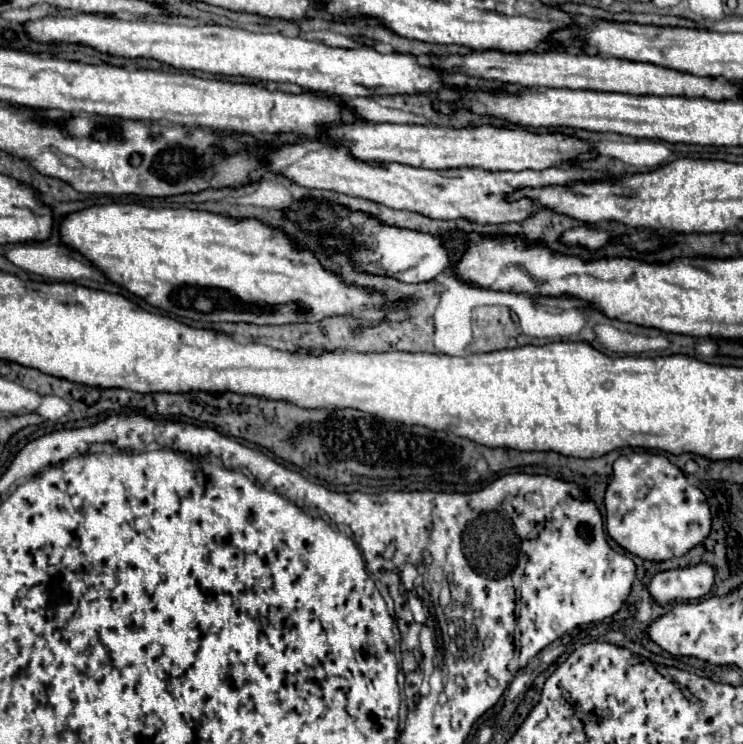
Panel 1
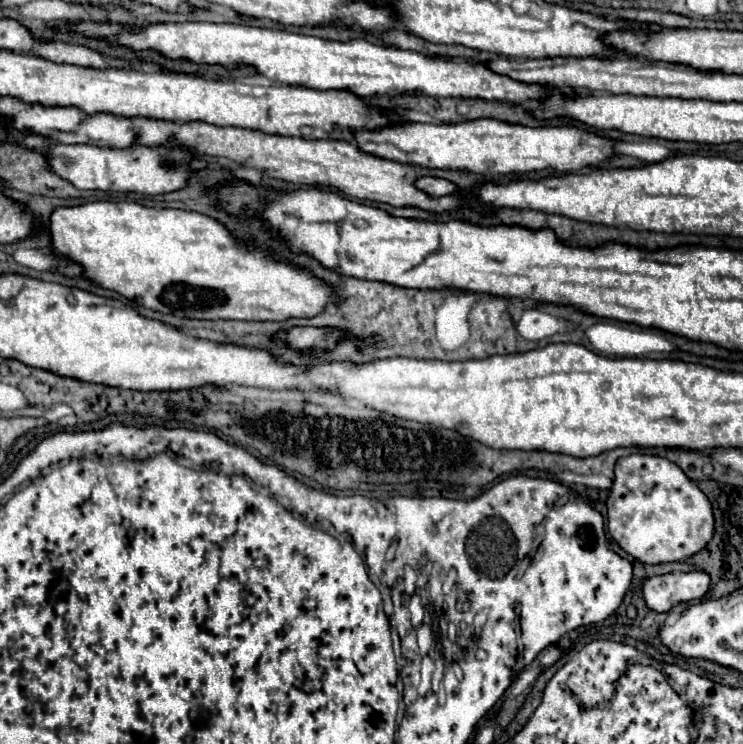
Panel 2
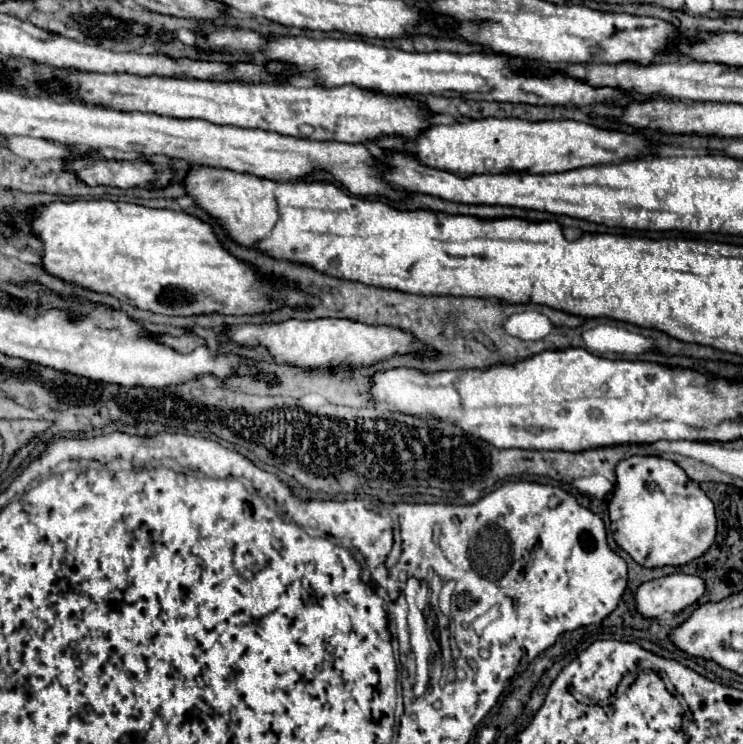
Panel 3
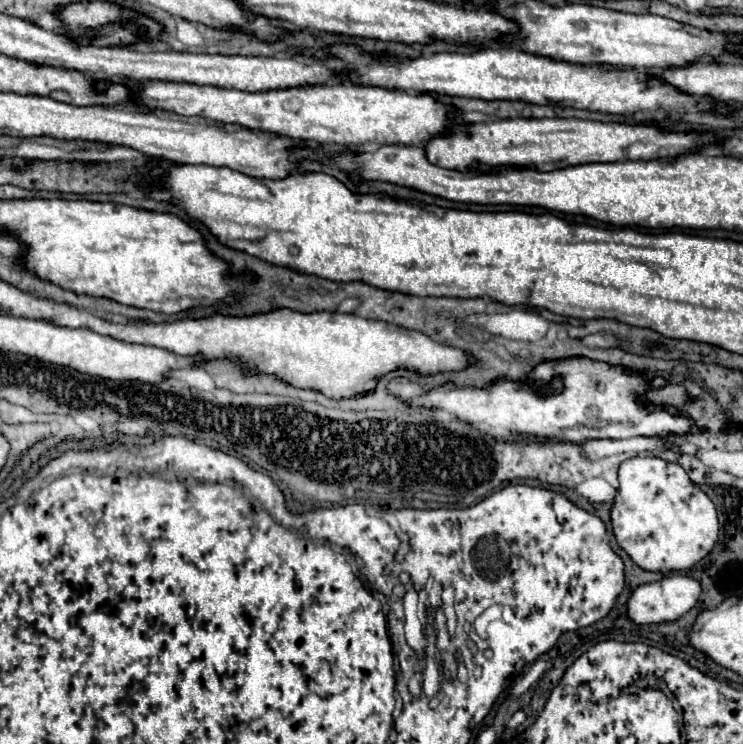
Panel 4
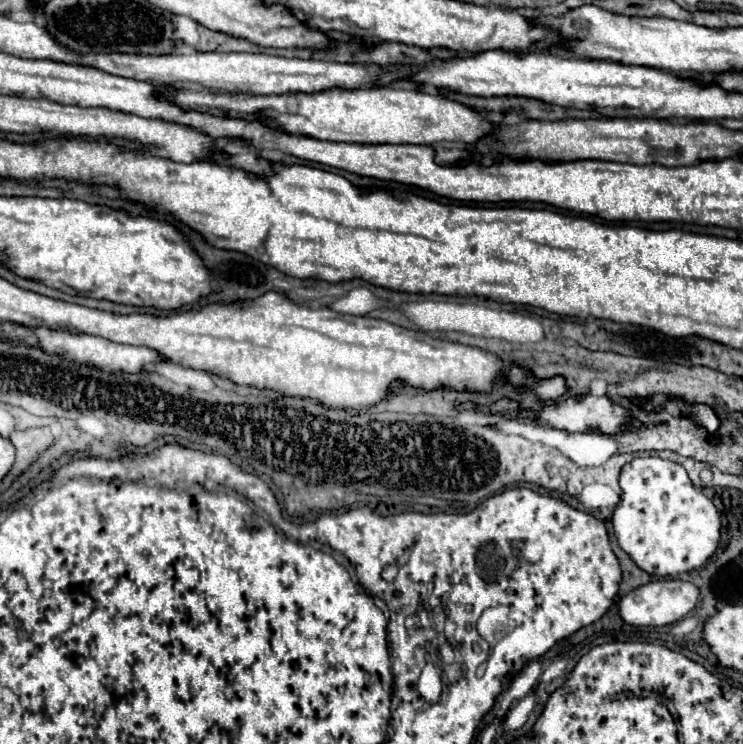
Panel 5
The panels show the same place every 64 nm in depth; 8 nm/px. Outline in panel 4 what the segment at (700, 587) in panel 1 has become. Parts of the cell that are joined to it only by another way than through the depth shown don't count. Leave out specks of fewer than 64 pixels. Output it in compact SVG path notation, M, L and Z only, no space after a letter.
M666 576L658 582L650 582L650 584L642 584L638 586L632 596L626 602L626 614L634 624L662 624L662 622L672 622L678 620L680 616L684 616L690 608L694 608L694 604L698 602L702 588L696 580L688 578L688 576Z

